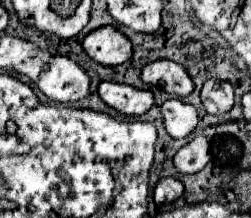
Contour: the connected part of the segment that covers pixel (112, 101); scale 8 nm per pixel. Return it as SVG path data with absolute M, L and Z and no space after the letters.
M101 82L99 96L107 106L111 106L123 116L141 116L155 102L151 90L139 90L117 82Z

